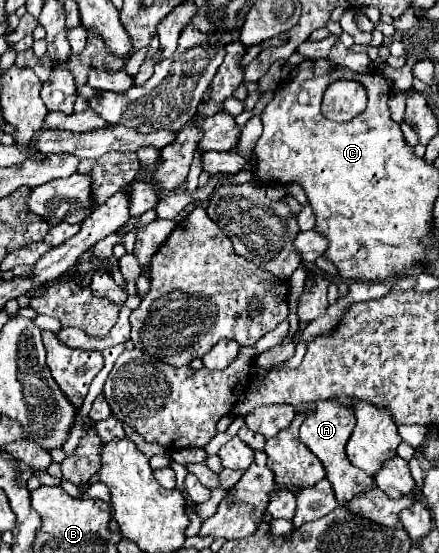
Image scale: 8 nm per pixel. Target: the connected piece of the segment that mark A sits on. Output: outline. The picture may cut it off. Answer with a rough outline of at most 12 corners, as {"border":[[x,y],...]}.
{"border":[[319,401],[301,443],[323,463],[339,505],[375,481],[353,467],[345,443],[353,409]]}

